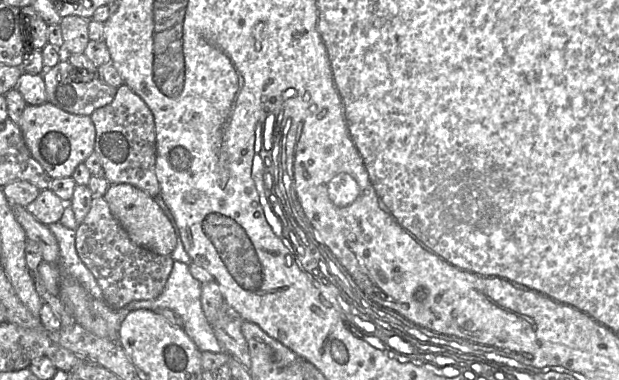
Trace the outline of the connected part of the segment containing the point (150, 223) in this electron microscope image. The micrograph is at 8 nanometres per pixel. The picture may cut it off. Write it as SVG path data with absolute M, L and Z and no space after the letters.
M128 183L110 184L104 198L111 213L135 244L160 255L170 255L174 251L177 245L174 228L161 207L148 193Z

